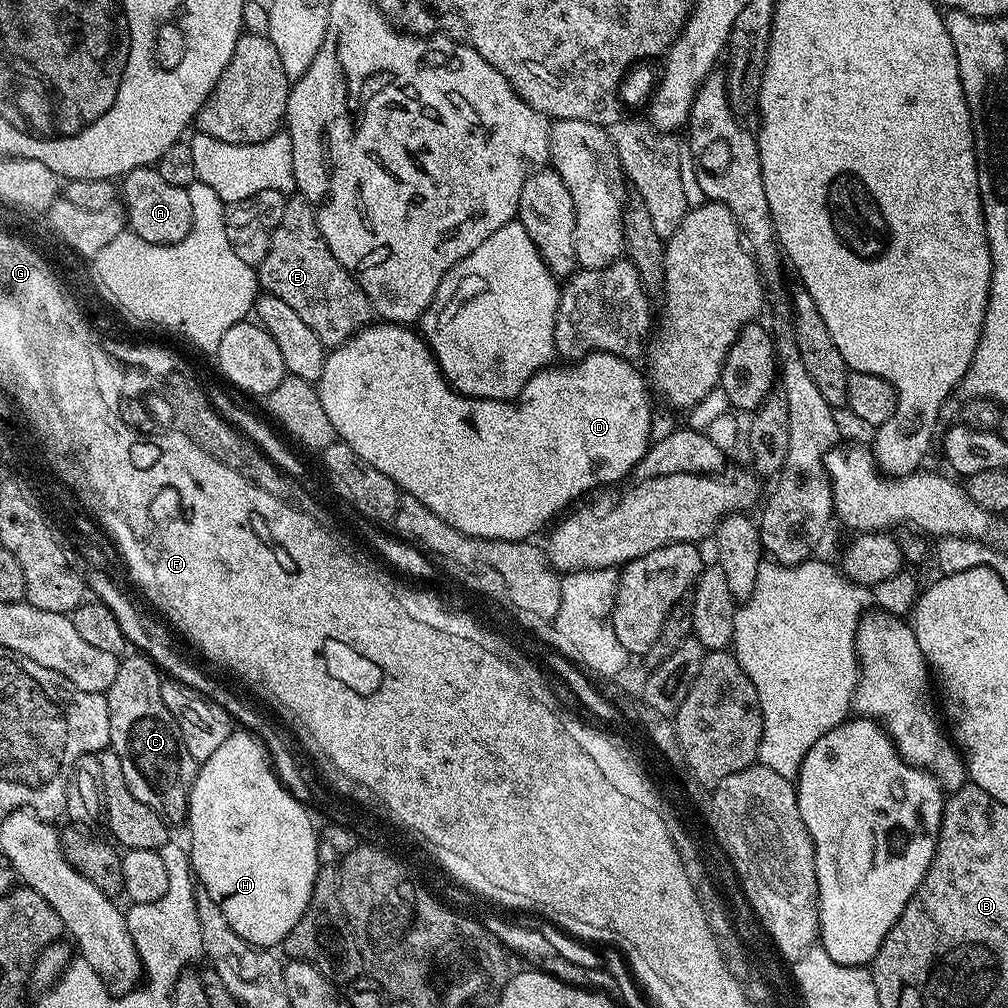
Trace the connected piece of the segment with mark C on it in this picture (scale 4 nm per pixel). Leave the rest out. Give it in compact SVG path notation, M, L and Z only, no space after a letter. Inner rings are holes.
M146 658L120 660L118 674L114 674L114 682L106 693L110 706L110 748L118 754L118 762L122 762L130 794L175 826L187 821L188 799L198 762L186 750L178 722L174 722L174 714L162 702L161 679L161 669Z

